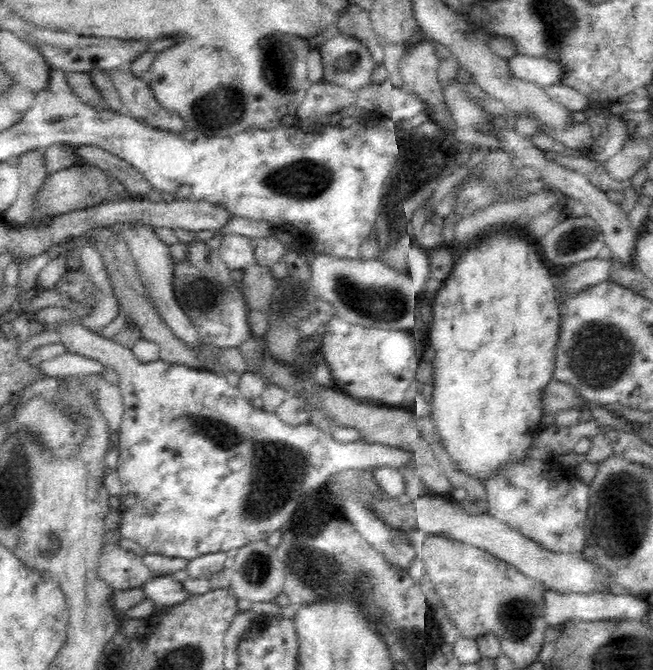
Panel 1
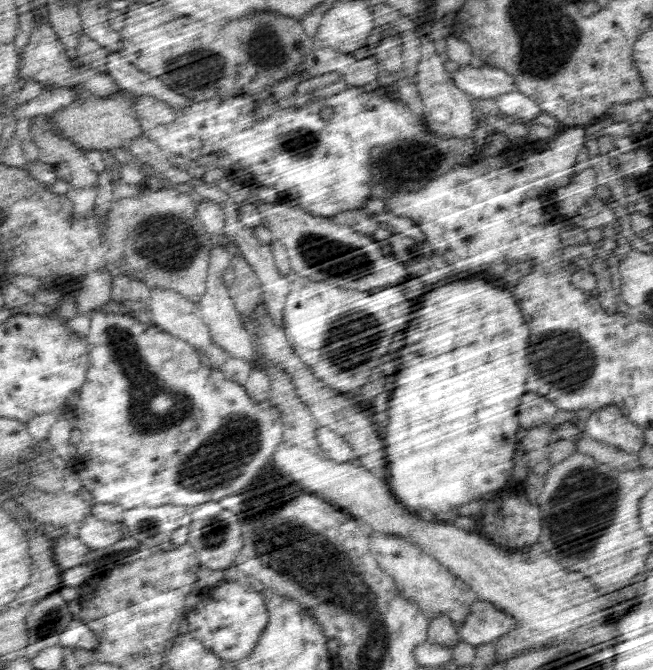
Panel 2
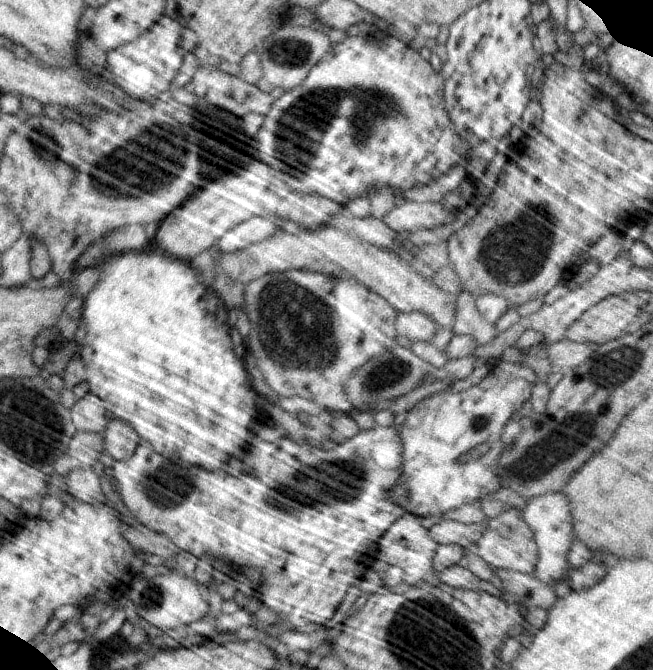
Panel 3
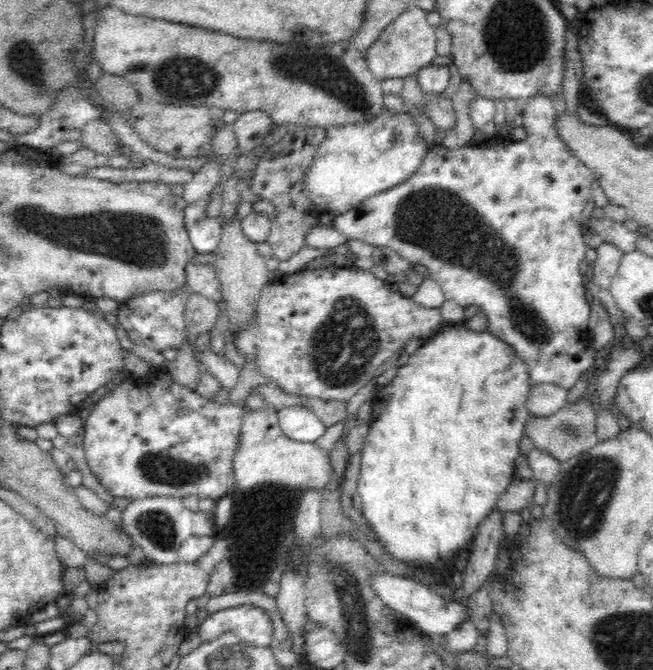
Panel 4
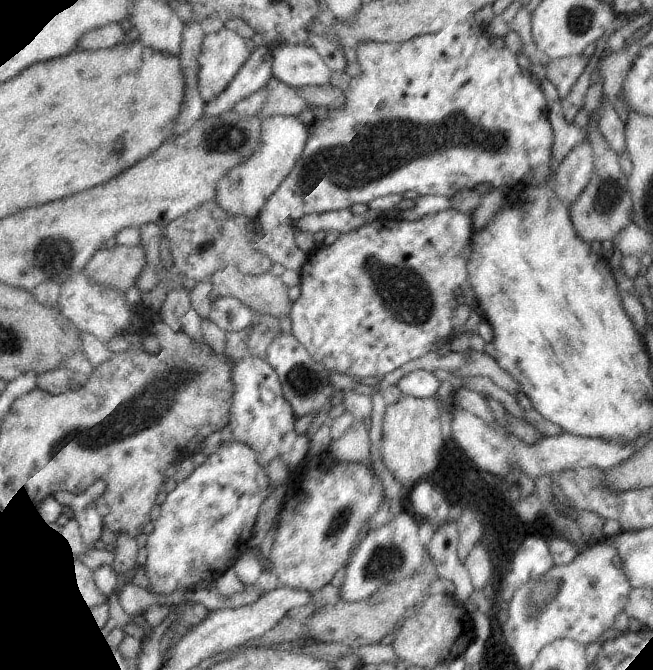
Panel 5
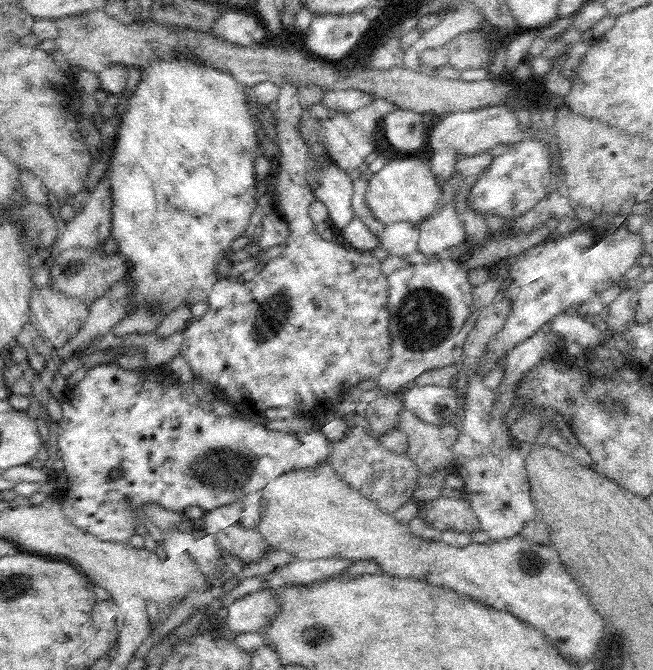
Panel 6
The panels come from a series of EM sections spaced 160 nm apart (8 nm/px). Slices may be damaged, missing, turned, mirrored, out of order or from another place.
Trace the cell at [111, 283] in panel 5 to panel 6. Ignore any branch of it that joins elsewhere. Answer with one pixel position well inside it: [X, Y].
[454, 515]

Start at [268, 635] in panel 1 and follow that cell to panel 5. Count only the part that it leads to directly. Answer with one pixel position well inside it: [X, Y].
[534, 558]

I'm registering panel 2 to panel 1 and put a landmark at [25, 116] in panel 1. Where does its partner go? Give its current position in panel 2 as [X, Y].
[11, 56]

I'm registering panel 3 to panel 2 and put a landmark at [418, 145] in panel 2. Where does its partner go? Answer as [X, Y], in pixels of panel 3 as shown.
[415, 502]

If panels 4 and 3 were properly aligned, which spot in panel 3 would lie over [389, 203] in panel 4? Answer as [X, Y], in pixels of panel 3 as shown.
[388, 455]

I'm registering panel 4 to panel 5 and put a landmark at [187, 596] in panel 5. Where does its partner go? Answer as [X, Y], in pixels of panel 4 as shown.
[0, 415]

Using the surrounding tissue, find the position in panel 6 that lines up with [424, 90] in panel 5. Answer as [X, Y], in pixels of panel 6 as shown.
[134, 488]

